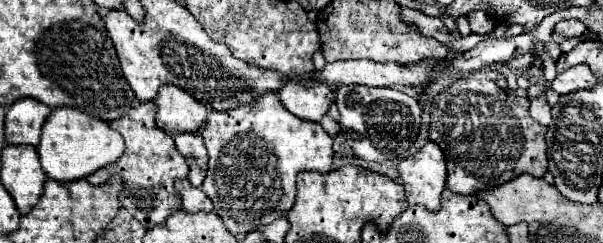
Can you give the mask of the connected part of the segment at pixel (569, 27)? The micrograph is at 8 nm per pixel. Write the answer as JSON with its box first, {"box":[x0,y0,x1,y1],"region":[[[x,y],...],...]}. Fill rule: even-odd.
{"box":[554,21,586,37],"region":[[[560,21],[554,27],[554,33],[562,35],[562,37],[576,37],[576,35],[582,35],[584,31],[586,31],[586,27],[580,21]]]}

